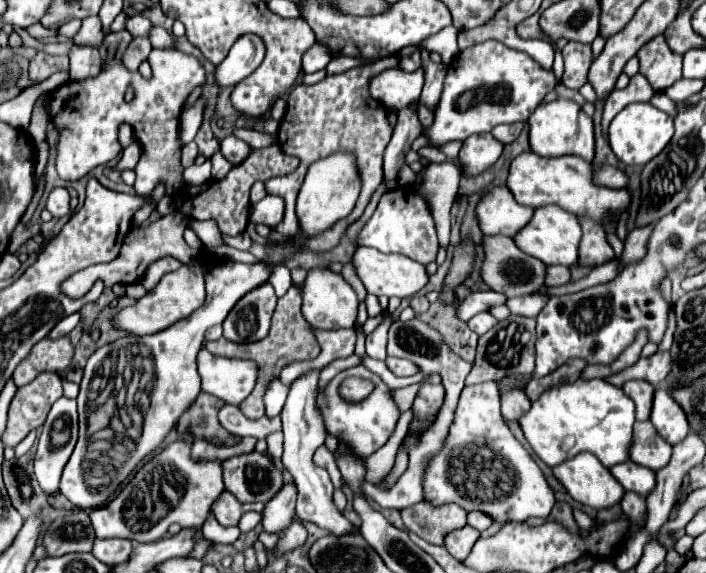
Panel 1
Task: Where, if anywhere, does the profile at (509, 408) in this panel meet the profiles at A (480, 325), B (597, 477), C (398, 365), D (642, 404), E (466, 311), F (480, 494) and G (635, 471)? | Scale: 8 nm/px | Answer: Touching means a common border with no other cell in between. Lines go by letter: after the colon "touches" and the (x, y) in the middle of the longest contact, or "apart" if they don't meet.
A: apart
B: apart
C: apart
D: apart
E: apart
F: touches (500, 409)
G: apart

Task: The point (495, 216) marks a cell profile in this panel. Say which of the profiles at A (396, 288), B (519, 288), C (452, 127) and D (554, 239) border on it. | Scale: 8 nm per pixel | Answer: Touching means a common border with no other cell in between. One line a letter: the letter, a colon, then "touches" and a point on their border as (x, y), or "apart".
A: apart
B: touches (499, 234)
C: apart
D: touches (525, 225)

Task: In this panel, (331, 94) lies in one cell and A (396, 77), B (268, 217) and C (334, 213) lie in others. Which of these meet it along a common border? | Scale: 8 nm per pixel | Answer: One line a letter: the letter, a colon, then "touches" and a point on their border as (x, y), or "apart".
A: touches (371, 81)
B: touches (284, 206)
C: touches (303, 181)

